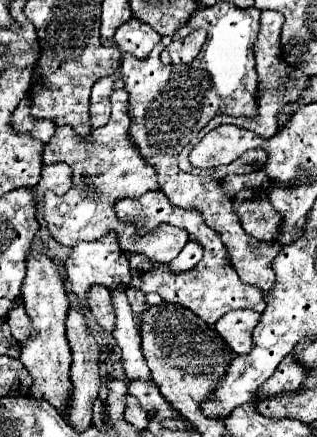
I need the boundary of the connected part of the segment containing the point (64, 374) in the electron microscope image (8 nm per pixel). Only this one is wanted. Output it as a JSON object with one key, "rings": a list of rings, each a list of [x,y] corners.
{"rings":[[[32,253],[28,255],[30,263],[26,263],[26,279],[22,287],[22,299],[26,313],[32,321],[34,335],[26,339],[22,345],[20,361],[26,365],[34,379],[32,387],[32,397],[46,399],[50,405],[54,405],[60,413],[66,411],[66,403],[70,399],[70,345],[66,339],[66,317],[70,311],[70,303],[64,291],[64,279],[60,277],[56,265],[50,261],[48,255],[44,253]]]}

